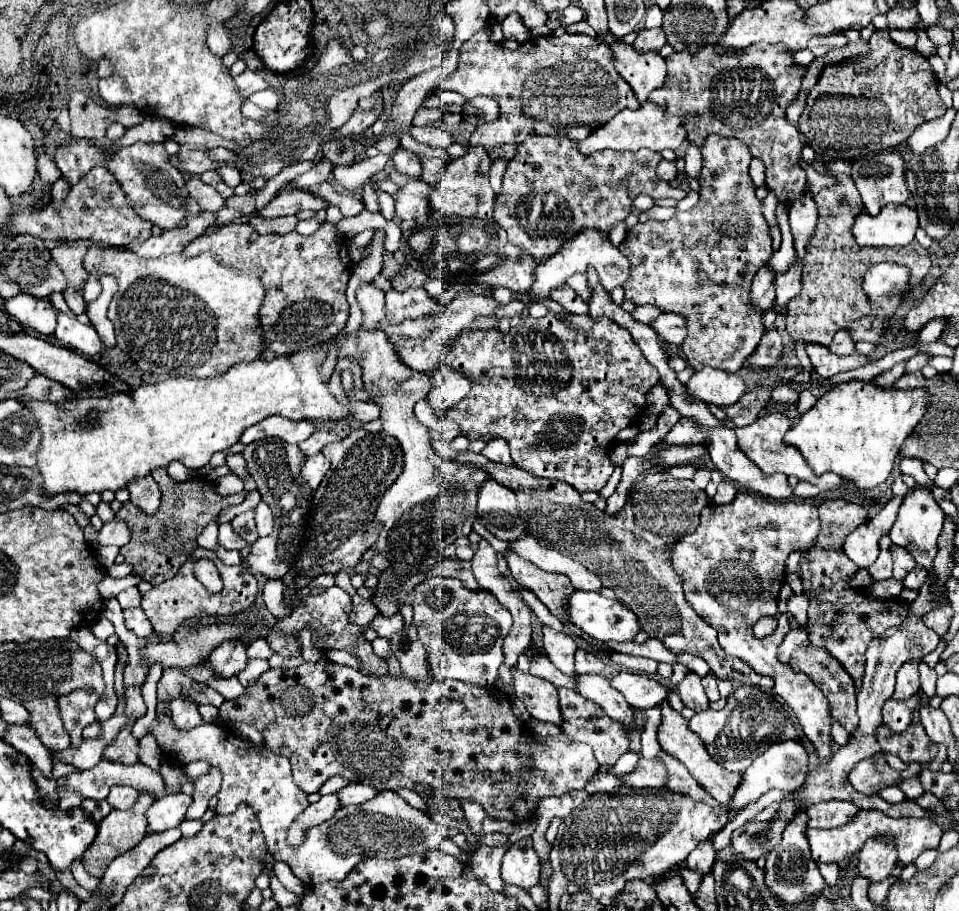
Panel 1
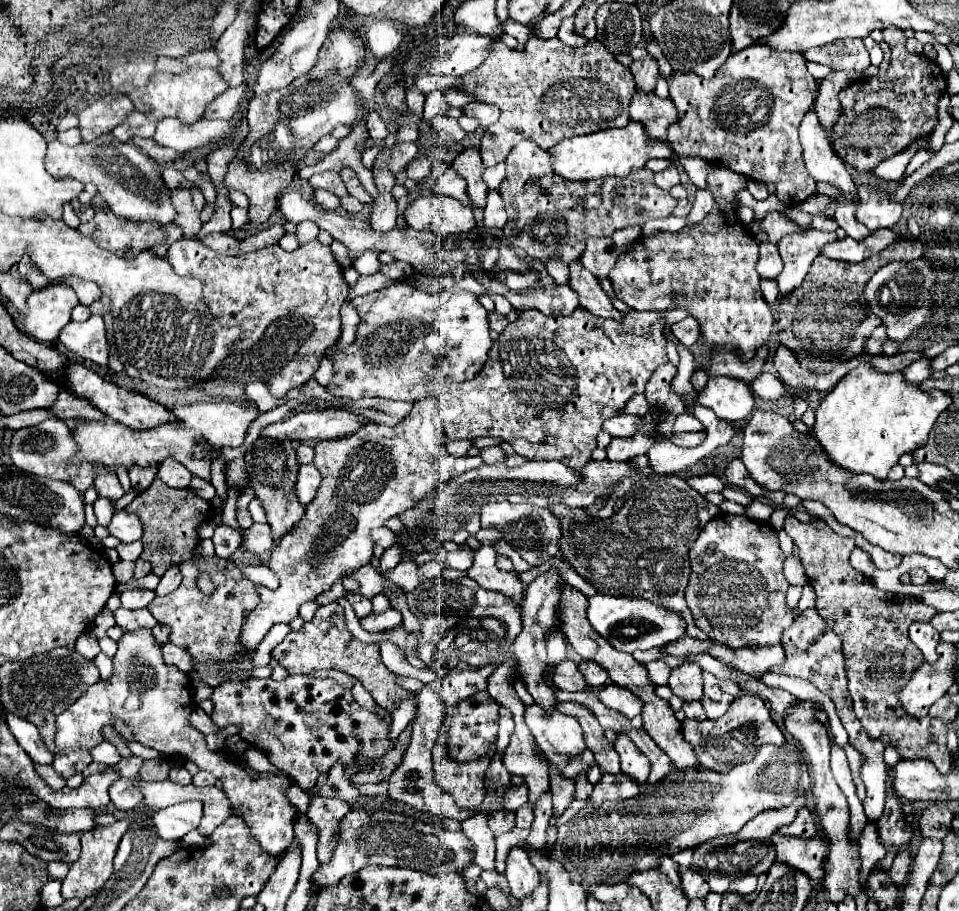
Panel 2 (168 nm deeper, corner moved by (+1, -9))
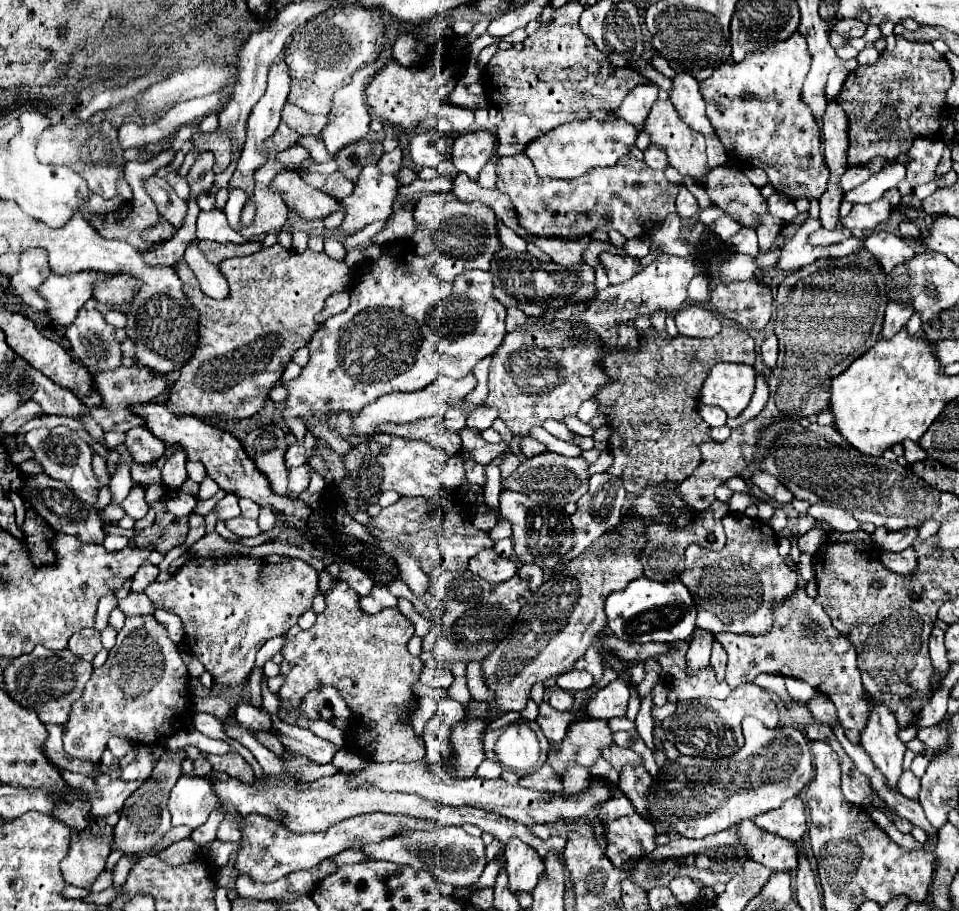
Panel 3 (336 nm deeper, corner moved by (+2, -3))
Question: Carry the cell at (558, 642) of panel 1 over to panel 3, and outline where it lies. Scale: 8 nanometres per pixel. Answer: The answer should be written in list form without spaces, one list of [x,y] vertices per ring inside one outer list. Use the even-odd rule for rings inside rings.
[[[570,670],[570,672],[562,674],[562,676],[556,680],[558,688],[568,690],[568,692],[582,692],[582,690],[586,690],[588,686],[592,686],[592,682],[594,682],[592,674],[588,674],[588,672],[584,672],[584,670],[580,670],[580,672],[578,672],[578,670]]]

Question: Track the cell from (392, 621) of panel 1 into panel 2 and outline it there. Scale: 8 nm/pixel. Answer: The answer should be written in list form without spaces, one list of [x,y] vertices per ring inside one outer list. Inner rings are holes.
[[[389,608],[383,614],[371,614],[365,620],[361,620],[361,626],[367,632],[385,632],[385,630],[393,630],[401,626],[401,612]]]

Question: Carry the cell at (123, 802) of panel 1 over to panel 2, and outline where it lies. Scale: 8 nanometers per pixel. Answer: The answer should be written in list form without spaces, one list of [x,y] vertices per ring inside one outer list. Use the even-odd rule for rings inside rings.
[[[119,778],[111,788],[109,788],[111,802],[117,810],[129,812],[135,810],[141,804],[141,792],[133,788],[133,778]]]

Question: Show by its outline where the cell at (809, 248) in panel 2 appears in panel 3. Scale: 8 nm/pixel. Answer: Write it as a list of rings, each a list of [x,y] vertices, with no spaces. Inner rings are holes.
[[[821,227],[819,230],[809,235],[808,242],[813,246],[830,245],[842,242],[851,236],[851,231],[846,228],[826,230],[825,228]]]

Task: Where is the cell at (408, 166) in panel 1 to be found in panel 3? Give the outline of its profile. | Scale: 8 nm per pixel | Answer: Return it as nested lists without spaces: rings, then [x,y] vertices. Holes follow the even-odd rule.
[[[438,130],[422,132],[422,134],[414,136],[410,142],[412,160],[420,168],[424,168],[424,166],[438,168],[444,160],[444,150],[446,150],[446,140],[444,140],[444,134]]]

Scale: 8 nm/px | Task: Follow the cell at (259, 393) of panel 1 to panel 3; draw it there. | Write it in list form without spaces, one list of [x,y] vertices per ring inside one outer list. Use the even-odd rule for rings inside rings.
[[[209,476],[200,484],[200,489],[198,492],[198,499],[206,500],[213,497],[219,490],[218,484],[212,480]]]

